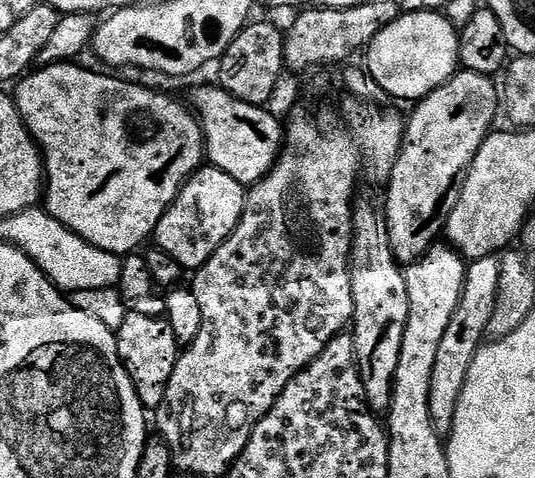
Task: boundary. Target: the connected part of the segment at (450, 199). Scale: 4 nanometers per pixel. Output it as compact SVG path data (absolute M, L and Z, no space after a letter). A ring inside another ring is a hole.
M465 70L455 71L450 79L443 82L439 88L432 90L421 100L413 105L414 113L408 116L404 124L404 131L402 133L402 150L398 153L398 157L394 162L394 168L390 172L390 179L385 185L386 188L386 212L384 208L384 219L386 221L386 233L390 239L391 250L394 252L395 259L398 260L399 265L405 266L408 264L415 264L424 253L434 247L436 241L443 235L446 227L446 219L452 214L452 210L456 206L456 202L460 198L460 190L462 189L462 182L466 179L466 172L472 166L472 162L476 158L476 154L480 150L480 146L486 141L487 136L490 135L492 129L495 127L494 115L499 115L500 112L500 92L494 89L495 81L489 76L480 74L479 72L468 72Z

